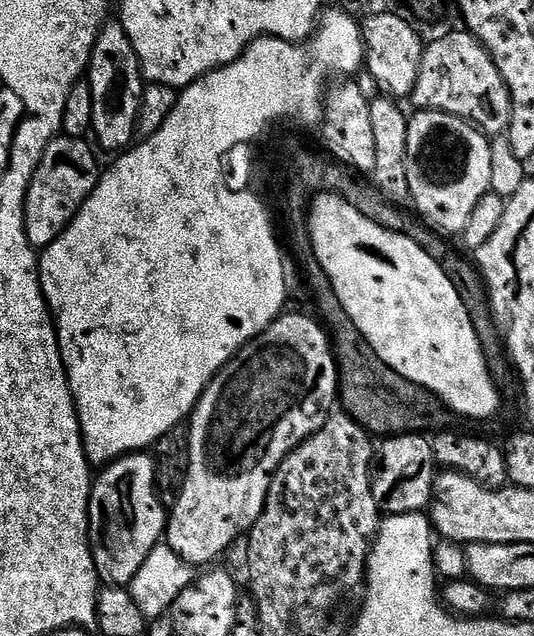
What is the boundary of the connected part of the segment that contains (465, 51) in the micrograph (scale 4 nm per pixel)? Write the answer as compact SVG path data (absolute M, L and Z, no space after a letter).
M459 30L425 46L420 76L411 93L410 103L416 109L427 108L457 115L489 137L503 136L511 125L511 89L484 44L479 43L471 31Z

